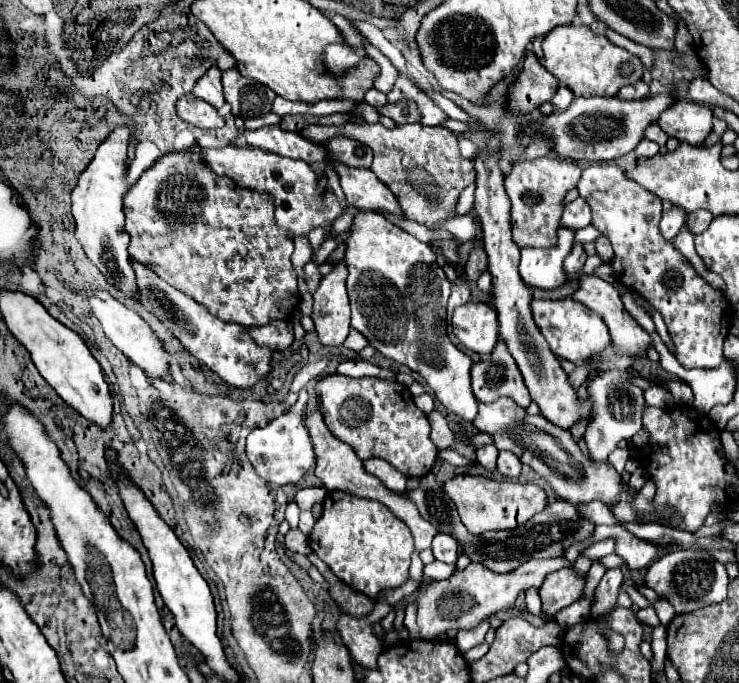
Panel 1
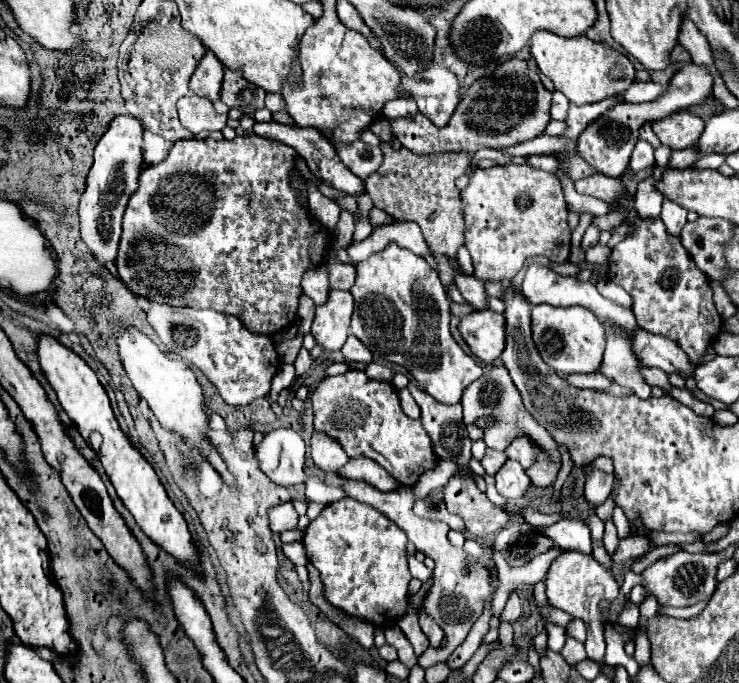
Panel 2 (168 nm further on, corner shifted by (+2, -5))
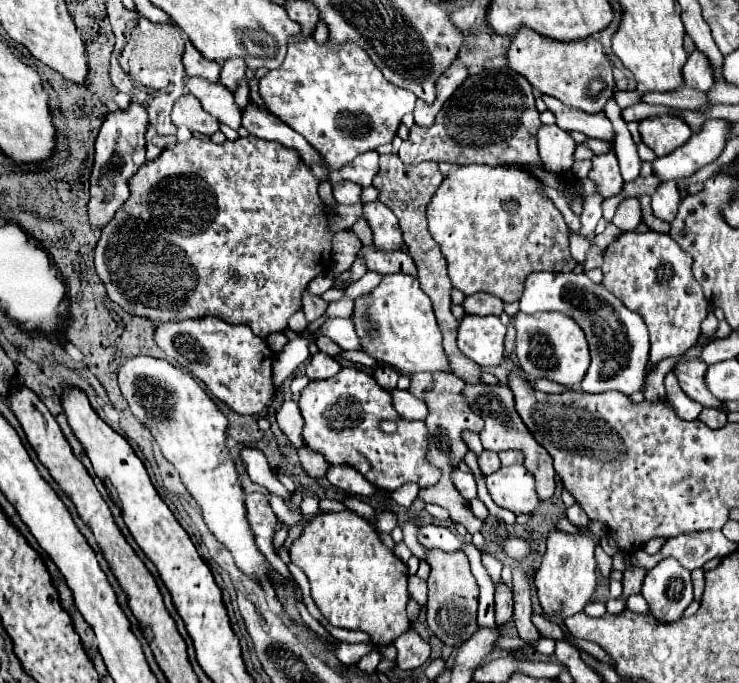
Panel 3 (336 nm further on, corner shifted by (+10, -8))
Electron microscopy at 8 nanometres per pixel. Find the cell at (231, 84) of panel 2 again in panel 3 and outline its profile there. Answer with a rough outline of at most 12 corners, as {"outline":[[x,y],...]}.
{"outline":[[228,59],[222,65],[220,83],[236,93],[244,79],[244,61]]}

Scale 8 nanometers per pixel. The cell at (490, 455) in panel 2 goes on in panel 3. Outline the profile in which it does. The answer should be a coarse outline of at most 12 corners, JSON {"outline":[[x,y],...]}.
{"outline":[[482,451],[478,457],[480,471],[484,475],[500,469],[498,453]]}

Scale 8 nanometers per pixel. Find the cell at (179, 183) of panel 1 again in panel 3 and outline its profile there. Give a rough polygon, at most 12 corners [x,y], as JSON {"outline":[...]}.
{"outline":[[170,145],[94,255],[154,323],[266,339],[330,269],[292,149]]}

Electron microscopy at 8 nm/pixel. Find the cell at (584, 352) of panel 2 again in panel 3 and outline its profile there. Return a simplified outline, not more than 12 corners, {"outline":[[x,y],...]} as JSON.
{"outline":[[516,313],[516,357],[530,377],[578,387],[590,365],[564,313]]}

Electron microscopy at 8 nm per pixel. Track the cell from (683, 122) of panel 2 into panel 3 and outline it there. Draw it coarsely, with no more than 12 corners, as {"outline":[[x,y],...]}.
{"outline":[[648,117],[640,135],[656,157],[690,139],[680,117]]}

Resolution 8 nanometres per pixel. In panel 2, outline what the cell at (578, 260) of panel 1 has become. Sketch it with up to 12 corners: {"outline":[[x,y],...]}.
{"outline":[[590,224],[584,234],[582,248],[594,246],[600,238],[600,228]]}

